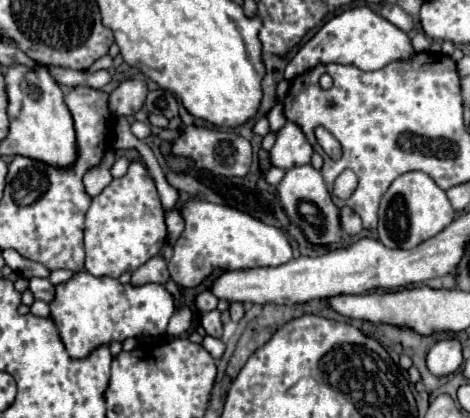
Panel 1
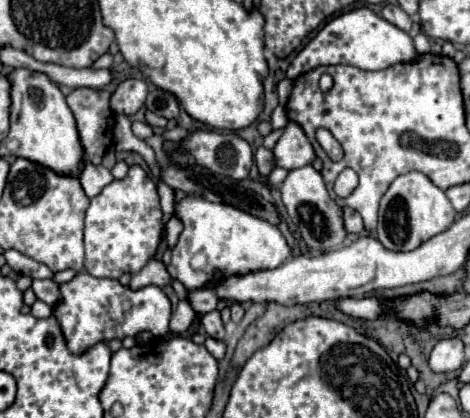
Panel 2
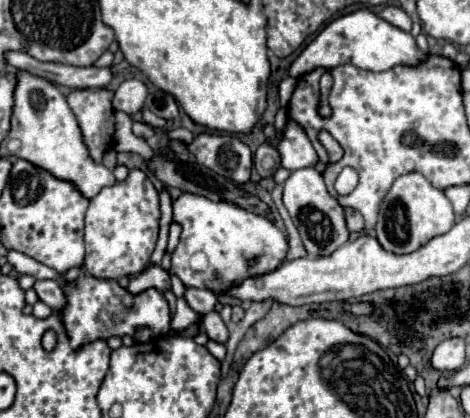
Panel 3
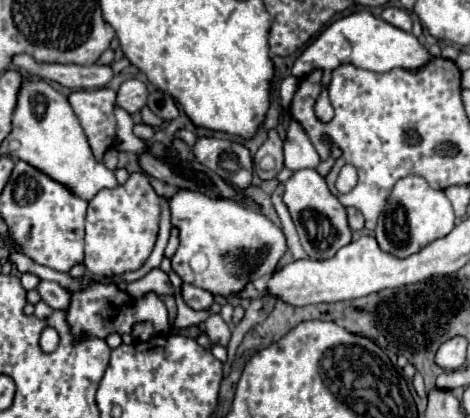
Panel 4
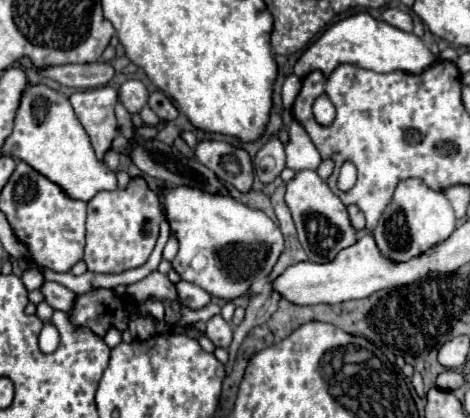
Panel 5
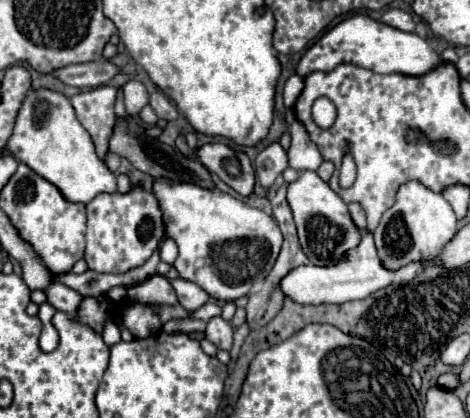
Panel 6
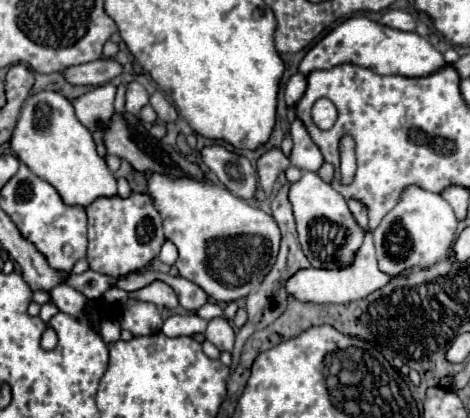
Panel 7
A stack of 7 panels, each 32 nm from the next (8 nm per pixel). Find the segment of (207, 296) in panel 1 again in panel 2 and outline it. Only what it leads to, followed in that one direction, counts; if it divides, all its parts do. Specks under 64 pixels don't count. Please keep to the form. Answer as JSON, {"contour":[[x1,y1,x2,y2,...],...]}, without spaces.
{"contour":[[206,288,206,290,194,290,190,294,190,306,198,314,206,314,206,312,216,310,216,304,218,304,218,298,216,298,214,290,210,290,210,288]]}

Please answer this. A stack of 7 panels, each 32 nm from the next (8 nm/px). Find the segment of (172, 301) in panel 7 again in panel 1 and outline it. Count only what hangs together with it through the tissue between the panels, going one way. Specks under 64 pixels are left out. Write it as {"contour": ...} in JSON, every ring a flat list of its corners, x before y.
{"contour":[[162,254,150,258,146,264,142,264,138,270,132,272,132,284,146,284,146,282,158,282,166,284,170,278,166,270,166,260]]}

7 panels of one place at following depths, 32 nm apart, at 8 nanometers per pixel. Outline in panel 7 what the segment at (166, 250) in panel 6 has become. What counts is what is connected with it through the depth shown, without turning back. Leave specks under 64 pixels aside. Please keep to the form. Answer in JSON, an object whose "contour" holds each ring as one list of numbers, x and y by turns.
{"contour":[[166,240,164,242,164,246,162,246,162,250,160,250,160,260,164,262,164,264,174,264,176,262,176,256,178,256,178,250,176,250,176,246,170,242,170,240]]}

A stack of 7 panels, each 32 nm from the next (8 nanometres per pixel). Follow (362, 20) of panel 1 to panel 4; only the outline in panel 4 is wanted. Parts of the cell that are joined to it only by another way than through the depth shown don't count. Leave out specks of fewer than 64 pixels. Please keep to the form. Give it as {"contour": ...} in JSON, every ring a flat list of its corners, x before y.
{"contour":[[360,10,332,22,312,44,308,44,306,50,294,62,292,76,302,78,316,68,330,72,340,64,354,64,372,72,388,72,392,68,420,68,428,60,430,52,418,42,416,36,384,22,382,18,376,18,368,10]]}

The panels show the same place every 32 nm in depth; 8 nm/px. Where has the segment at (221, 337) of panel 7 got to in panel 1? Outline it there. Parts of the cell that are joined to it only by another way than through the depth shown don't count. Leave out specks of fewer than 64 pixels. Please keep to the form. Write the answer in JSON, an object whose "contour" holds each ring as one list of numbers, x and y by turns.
{"contour":[[210,310,202,314,202,328,206,330,208,336,220,338,222,336,222,322,220,322,220,312,218,310]]}

